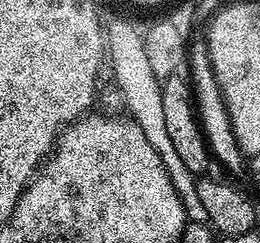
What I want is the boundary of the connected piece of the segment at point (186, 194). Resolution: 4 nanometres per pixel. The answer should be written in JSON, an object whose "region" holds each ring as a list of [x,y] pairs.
{"region":[[[120,17],[117,23],[112,26],[112,34],[106,41],[106,59],[112,62],[112,75],[124,94],[124,103],[128,106],[127,114],[146,133],[146,141],[150,141],[154,153],[162,157],[162,165],[166,165],[166,173],[170,173],[170,181],[174,181],[174,189],[184,206],[184,214],[191,222],[207,224],[206,208],[198,197],[197,176],[178,157],[174,144],[170,142],[170,132],[166,130],[166,113],[162,110],[162,80],[150,69],[146,57],[146,45],[141,28],[128,23],[127,18]]]}

